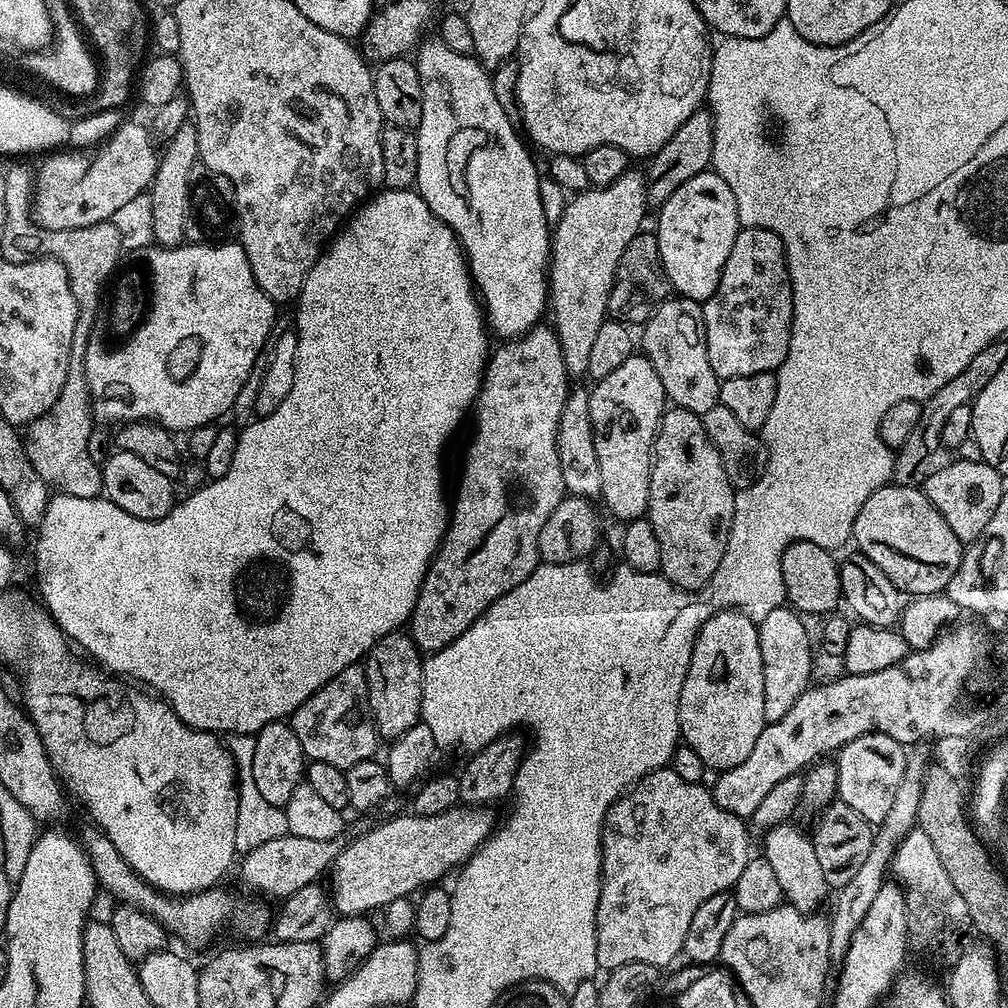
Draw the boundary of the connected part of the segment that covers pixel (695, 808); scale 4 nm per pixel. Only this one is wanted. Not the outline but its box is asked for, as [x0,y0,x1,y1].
[596,766,750,970]

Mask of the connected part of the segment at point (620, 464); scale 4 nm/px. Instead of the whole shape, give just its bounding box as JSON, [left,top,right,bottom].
[588,354,666,522]

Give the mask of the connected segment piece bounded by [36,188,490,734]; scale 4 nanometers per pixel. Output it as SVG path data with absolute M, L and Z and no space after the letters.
M394 188L391 190L380 190L375 193L367 202L361 203L355 209L354 215L337 231L330 243L320 253L320 257L314 262L310 274L306 274L306 282L300 291L299 300L295 301L294 309L294 331L297 336L297 360L290 370L292 385L284 396L284 401L277 406L273 412L268 412L264 417L253 419L239 429L236 438L236 453L234 462L230 462L230 470L222 474L217 480L209 479L205 488L192 492L188 497L181 499L161 520L143 520L134 518L122 510L122 506L114 506L106 498L95 496L94 498L74 498L63 494L56 494L51 497L46 506L46 514L38 525L40 537L36 540L36 584L40 587L40 596L43 607L52 616L52 621L59 626L73 645L85 648L87 655L101 668L132 682L139 682L147 686L155 695L170 705L174 714L182 718L198 732L214 732L217 734L255 734L275 720L283 720L291 717L293 712L306 702L306 698L313 696L330 678L342 674L344 668L359 665L367 657L377 642L386 634L403 629L411 621L412 611L416 605L416 599L420 593L420 583L428 573L428 567L432 564L432 557L436 549L440 547L444 533L450 519L450 508L444 505L444 476L440 473L440 459L444 456L444 447L448 444L448 435L460 424L464 415L469 415L470 409L476 403L476 396L480 392L480 385L484 379L484 365L488 362L490 347L488 348L488 336L490 329L486 323L486 317L482 311L481 301L472 283L472 277L468 270L468 261L464 258L464 249L456 240L456 235L441 222L438 217L426 206L426 202L415 190Z

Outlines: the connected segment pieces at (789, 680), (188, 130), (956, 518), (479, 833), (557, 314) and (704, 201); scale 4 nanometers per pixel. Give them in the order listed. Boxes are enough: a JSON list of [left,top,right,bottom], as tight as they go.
[[758,606,813,721],[146,122,200,248],[922,458,1006,542],[330,806,494,916],[548,170,649,377],[654,170,742,301]]

